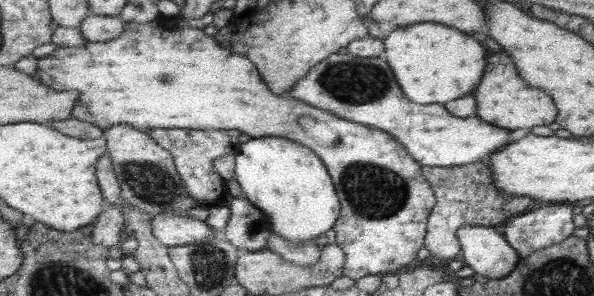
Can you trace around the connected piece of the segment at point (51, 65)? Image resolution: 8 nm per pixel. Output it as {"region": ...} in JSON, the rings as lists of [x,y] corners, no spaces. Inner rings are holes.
{"region":[[[160,16],[150,23],[127,23],[123,34],[116,39],[108,40],[107,42],[91,42],[82,44],[78,47],[60,46],[56,51],[46,57],[38,59],[37,62],[37,76],[38,80],[45,85],[58,89],[59,91],[76,91],[82,94],[79,104],[75,106],[72,117],[84,122],[99,126],[103,131],[115,124],[132,125],[135,129],[142,132],[155,128],[191,128],[195,130],[231,130],[240,131],[252,138],[261,138],[262,136],[281,136],[291,140],[298,141],[314,150],[319,157],[322,158],[324,164],[330,171],[330,175],[334,179],[336,188],[338,189],[339,198],[341,198],[342,211],[339,215],[339,221],[335,224],[334,231],[336,232],[336,243],[342,245],[346,252],[346,266],[344,276],[358,280],[365,276],[375,274],[398,274],[405,268],[410,268],[417,265],[417,254],[419,250],[424,247],[426,243],[426,236],[428,234],[428,221],[430,220],[431,211],[438,202],[438,197],[435,194],[434,188],[430,181],[426,179],[423,174],[423,166],[415,161],[405,146],[401,144],[391,133],[387,133],[382,129],[375,129],[369,125],[355,123],[354,121],[345,120],[342,117],[337,117],[334,113],[317,108],[314,105],[309,105],[307,102],[299,99],[294,99],[289,95],[279,95],[273,93],[273,90],[267,87],[267,82],[262,77],[262,73],[258,71],[255,63],[247,58],[245,55],[236,52],[231,52],[230,49],[223,48],[214,36],[205,34],[203,29],[197,29],[178,18],[165,18]],[[141,44],[155,44],[159,48],[165,50],[139,50],[143,48]]]}

